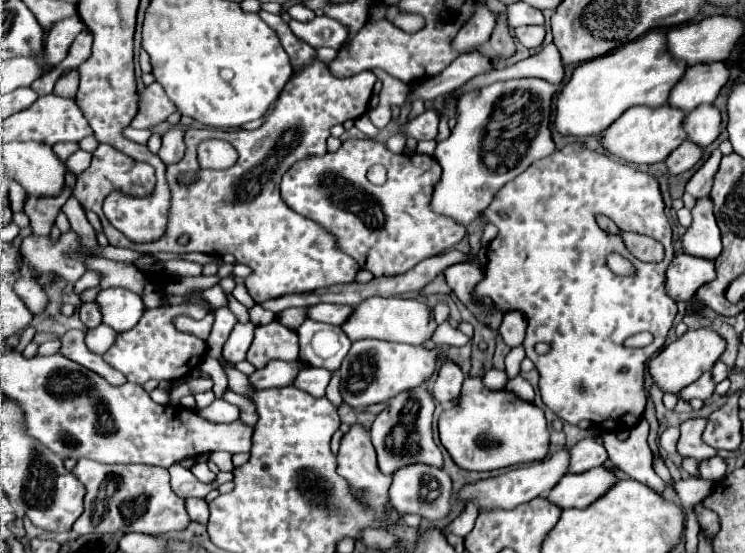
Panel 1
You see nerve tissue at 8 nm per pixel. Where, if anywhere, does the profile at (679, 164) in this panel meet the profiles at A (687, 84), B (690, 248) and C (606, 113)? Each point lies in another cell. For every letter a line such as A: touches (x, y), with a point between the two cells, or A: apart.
A: apart
B: apart
C: apart

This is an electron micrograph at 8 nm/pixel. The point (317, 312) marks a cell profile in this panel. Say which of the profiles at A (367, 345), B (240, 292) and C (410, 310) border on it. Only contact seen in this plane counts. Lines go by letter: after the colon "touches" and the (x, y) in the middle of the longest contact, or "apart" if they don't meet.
A: apart
B: apart
C: touches (348, 316)

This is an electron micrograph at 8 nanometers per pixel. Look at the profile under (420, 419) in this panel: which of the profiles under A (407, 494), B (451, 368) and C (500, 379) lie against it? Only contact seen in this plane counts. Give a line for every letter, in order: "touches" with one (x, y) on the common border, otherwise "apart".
A: touches (417, 463)
B: touches (433, 395)
C: apart

